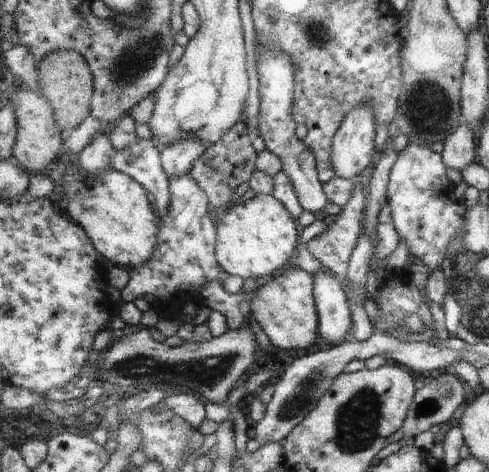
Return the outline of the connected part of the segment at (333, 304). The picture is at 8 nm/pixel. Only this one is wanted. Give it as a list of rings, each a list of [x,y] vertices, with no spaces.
[[[330,271],[314,274],[314,297],[316,297],[319,335],[332,346],[346,339],[352,331],[352,309],[344,293],[340,279]]]

